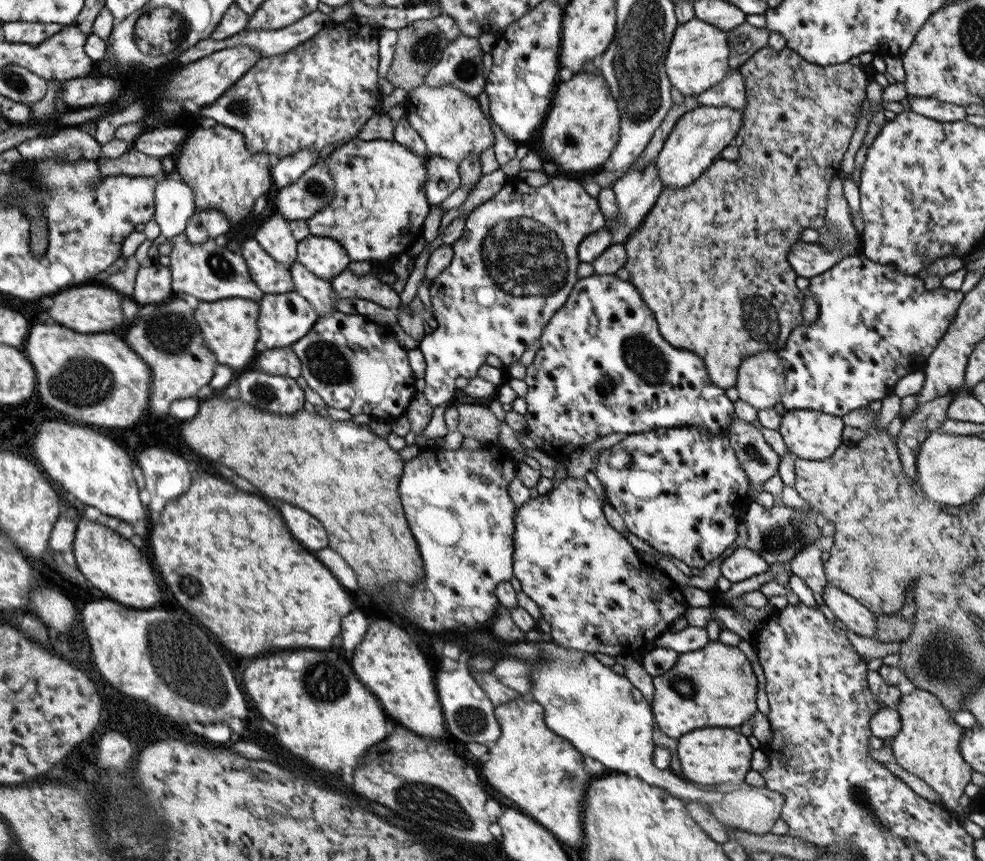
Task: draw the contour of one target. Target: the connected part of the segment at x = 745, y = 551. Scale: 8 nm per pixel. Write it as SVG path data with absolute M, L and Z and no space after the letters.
M748 547L734 549L721 564L721 573L730 582L742 582L756 574L766 572L770 566L757 552Z

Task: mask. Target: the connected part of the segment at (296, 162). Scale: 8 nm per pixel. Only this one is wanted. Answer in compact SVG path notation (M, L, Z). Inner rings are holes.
M300 150L300 152L283 156L281 159L274 159L271 168L273 184L278 189L294 184L318 160L320 160L320 155L312 150Z

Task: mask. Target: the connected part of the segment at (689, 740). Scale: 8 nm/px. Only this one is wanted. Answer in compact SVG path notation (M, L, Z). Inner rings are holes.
M707 727L678 738L678 758L683 775L686 780L702 786L724 782L743 784L746 774L751 771L750 760L754 750L744 734L730 728Z

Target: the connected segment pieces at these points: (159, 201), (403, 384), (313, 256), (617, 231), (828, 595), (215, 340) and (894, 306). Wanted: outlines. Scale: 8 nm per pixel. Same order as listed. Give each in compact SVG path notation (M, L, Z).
M177 172L156 175L156 179L153 219L158 223L161 235L169 239L184 233L188 221L197 211L194 193Z
M336 311L318 317L310 332L291 347L300 359L301 372L308 387L332 408L348 410L352 415L367 414L378 420L393 421L405 414L407 406L417 394L414 388L416 378L409 365L407 350L394 344L389 328L371 321L367 316Z
M310 235L303 239L298 242L297 260L318 278L329 281L349 265L346 250L331 238Z
M657 158L644 166L640 170L630 170L627 172L612 186L612 191L615 192L615 197L618 201L619 216L617 218L610 218L608 222L613 226L608 226L606 229L610 231L613 244L624 244L627 238L635 230L638 230L642 219L648 214L648 211L655 205L660 193L663 190L663 184L660 182L660 176L658 176L658 163Z
M828 583L828 588L822 592L822 598L828 608L834 612L836 619L842 621L848 629L860 636L875 638L876 614L868 611L852 596Z
M227 298L216 302L200 301L194 311L195 321L202 331L205 345L216 354L220 364L242 368L256 358L258 342L257 320L259 303L247 298Z
M861 253L849 256L837 262L830 270L823 272L819 275L814 275L809 278L810 284L806 296L811 294L815 301L818 303L819 313L817 322L806 326L802 324L788 335L786 344L779 350L778 356L781 358L782 364L785 366L785 381L784 391L782 392L781 402L786 410L800 410L810 409L817 410L826 414L832 413L833 415L843 417L850 411L860 410L874 400L881 400L893 394L896 388L896 383L904 378L912 371L923 370L927 363L928 357L934 352L936 345L940 339L946 334L950 323L955 319L958 307L963 301L964 293L961 290L948 290L943 286L928 290L925 287L924 281L917 275L905 275L896 269L892 269L890 265L881 265L873 260L864 257Z

